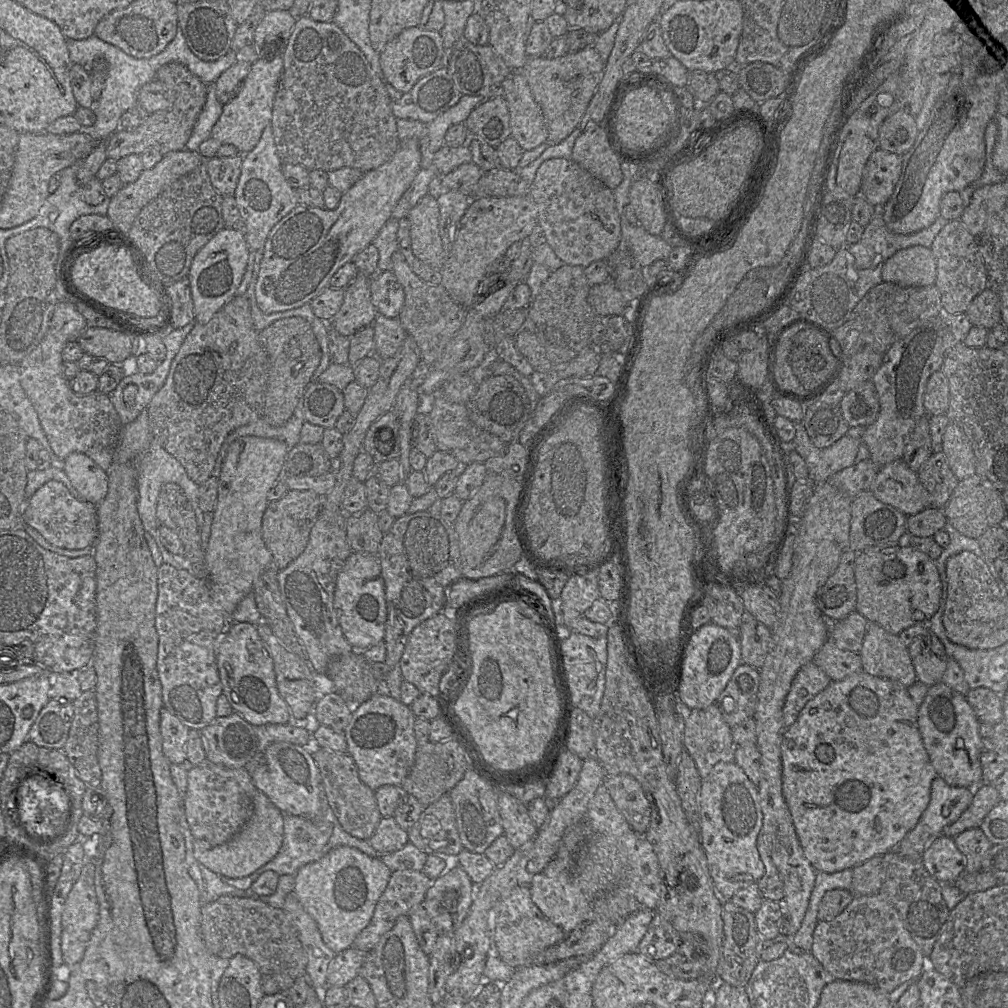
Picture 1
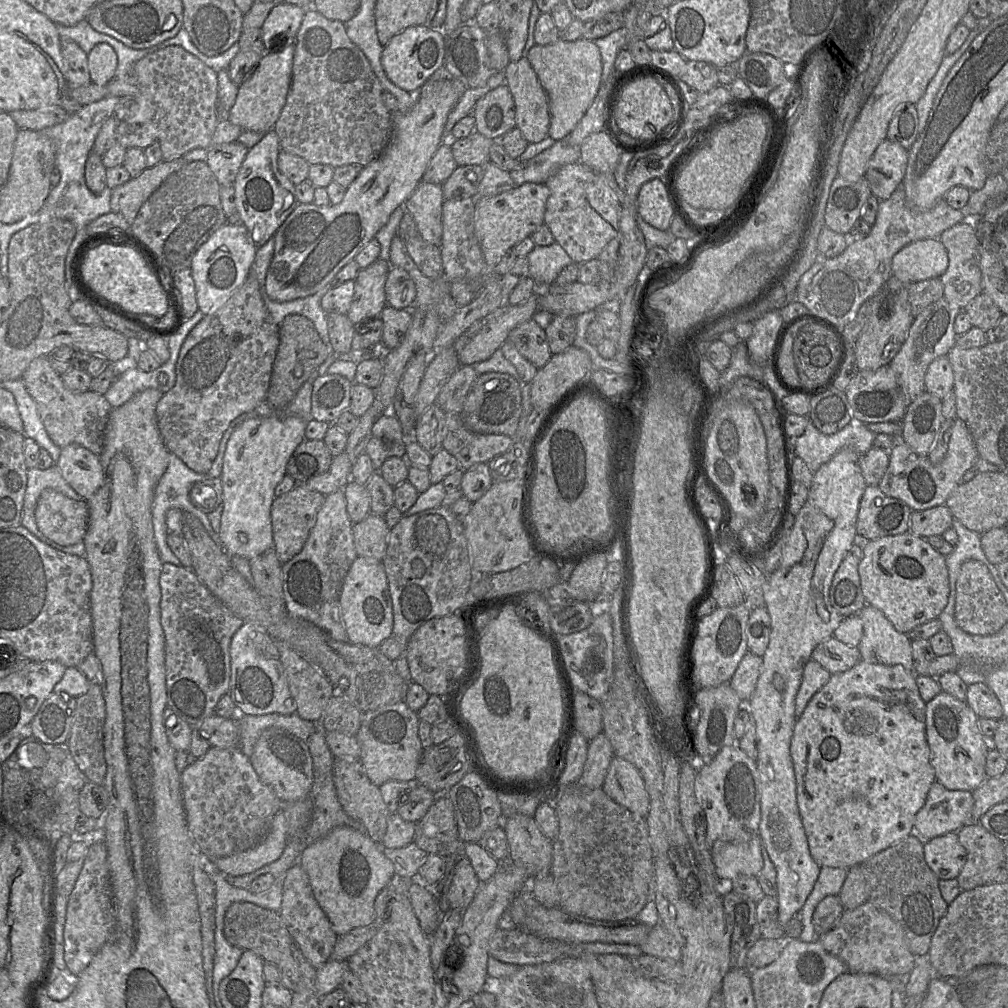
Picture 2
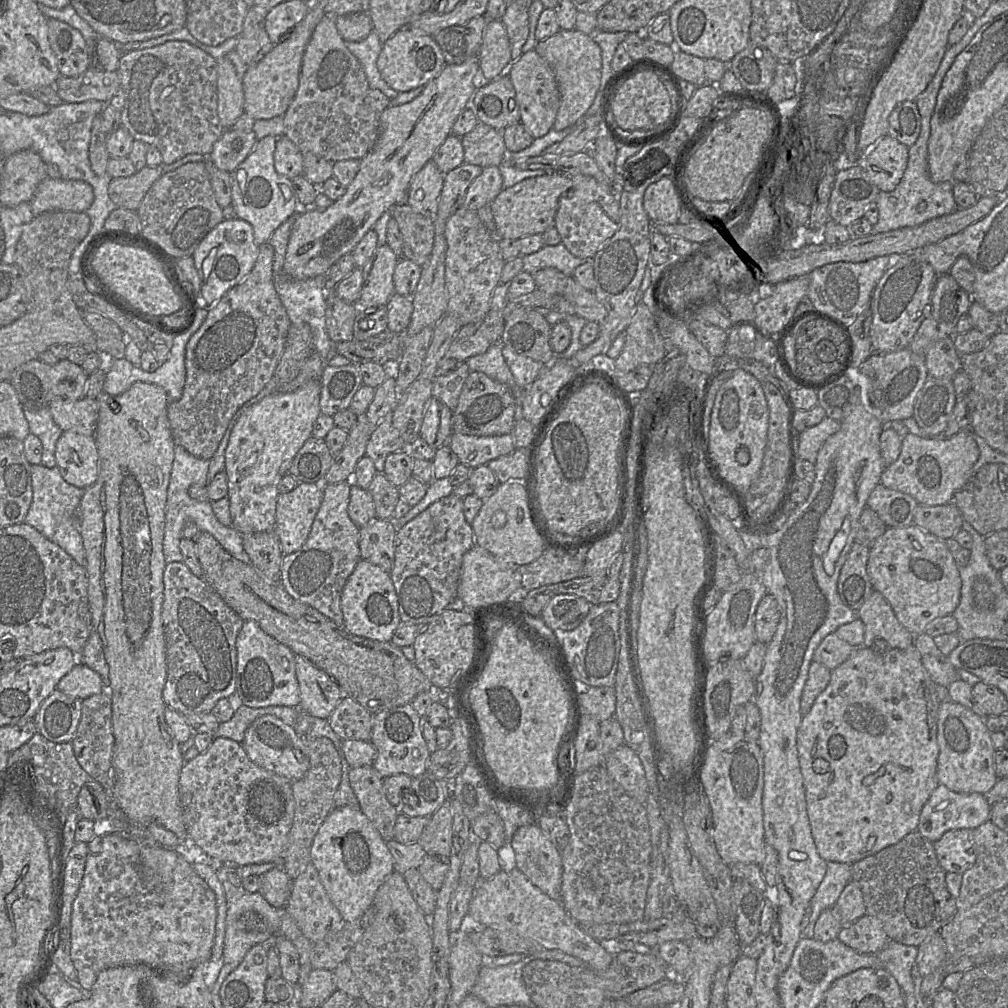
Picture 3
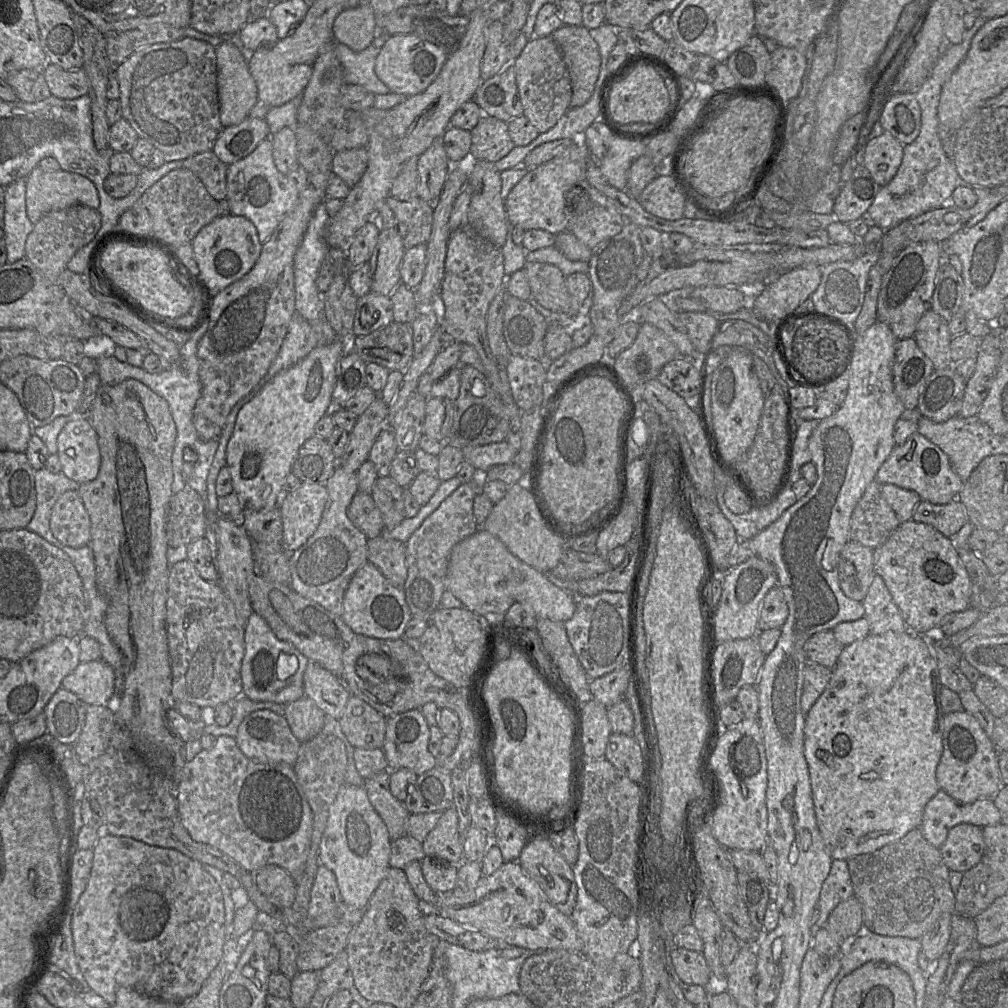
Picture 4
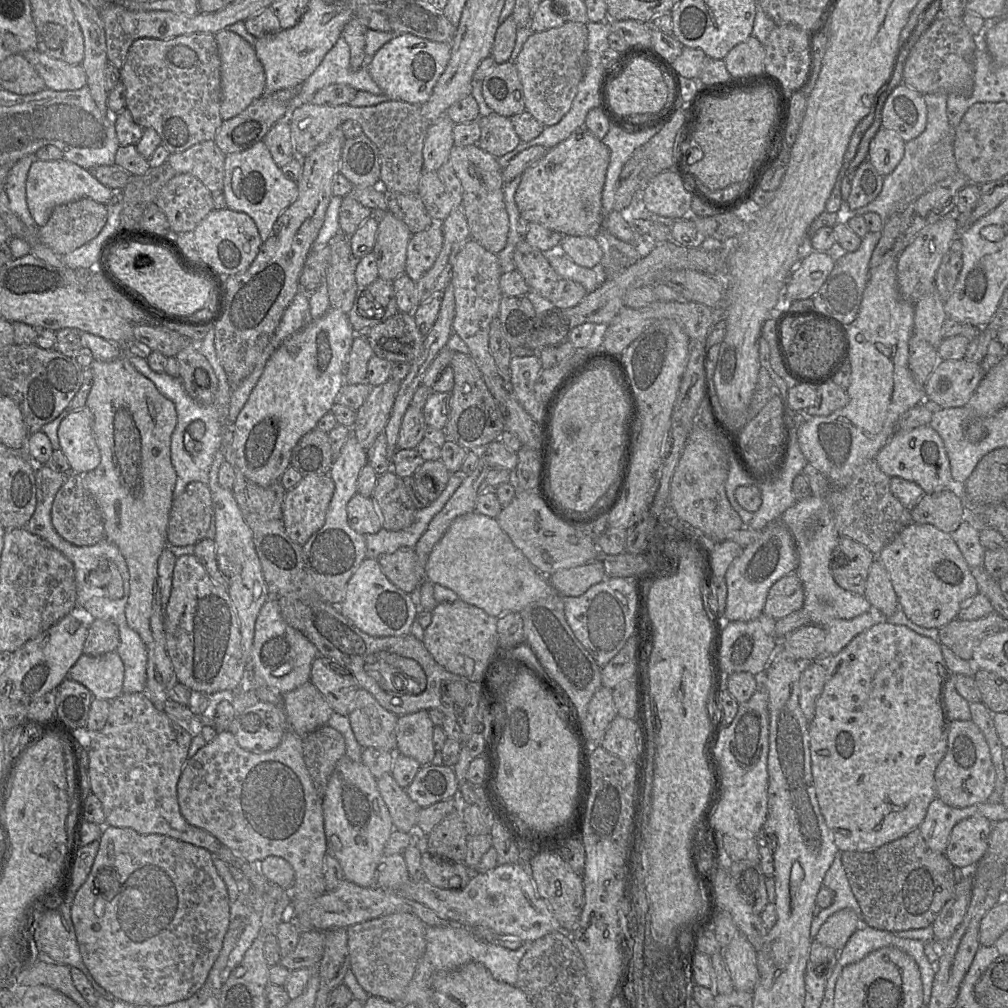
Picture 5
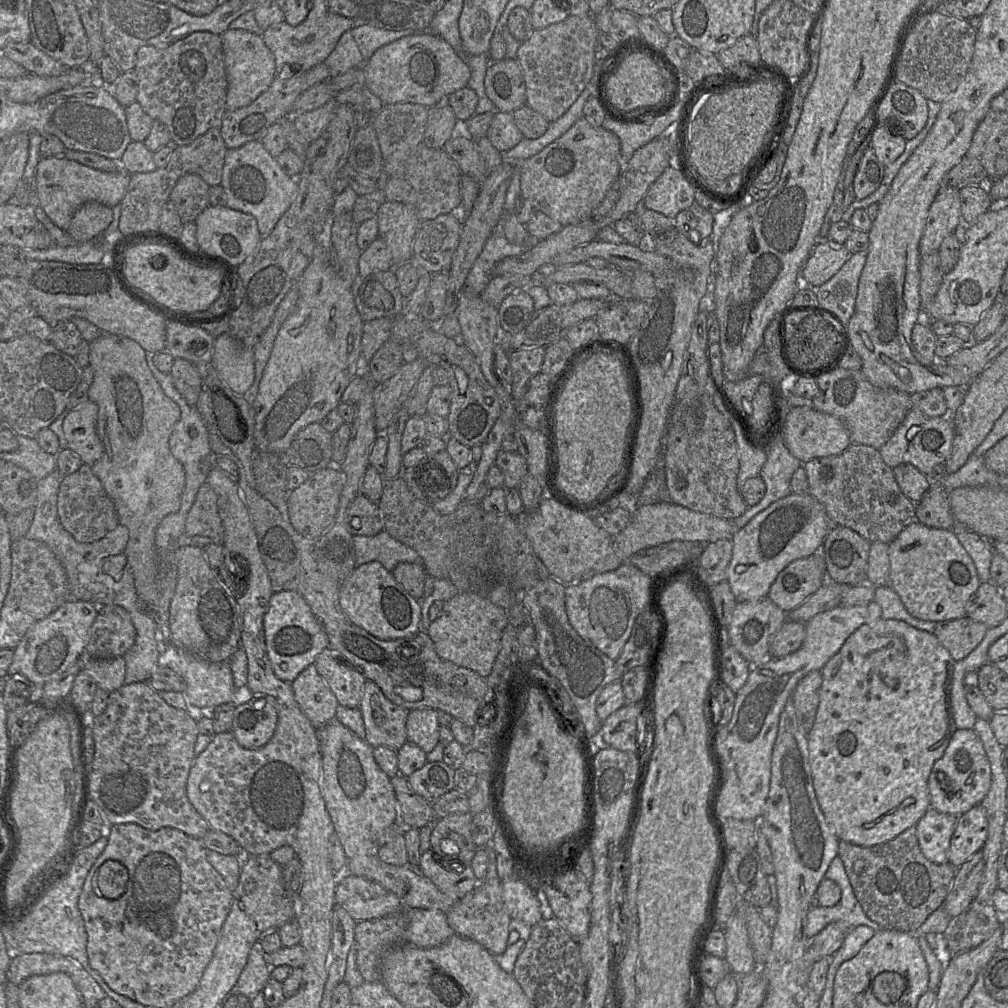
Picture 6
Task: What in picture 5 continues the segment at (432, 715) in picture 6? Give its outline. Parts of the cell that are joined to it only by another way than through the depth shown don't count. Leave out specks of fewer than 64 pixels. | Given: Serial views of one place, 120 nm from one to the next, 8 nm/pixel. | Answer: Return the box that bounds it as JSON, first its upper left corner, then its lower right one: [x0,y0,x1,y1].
[396,710,436,766]

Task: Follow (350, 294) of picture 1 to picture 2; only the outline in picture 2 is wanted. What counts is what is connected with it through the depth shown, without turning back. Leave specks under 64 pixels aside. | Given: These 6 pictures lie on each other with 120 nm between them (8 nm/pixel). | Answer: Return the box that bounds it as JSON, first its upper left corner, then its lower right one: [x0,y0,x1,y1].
[346,258,391,325]

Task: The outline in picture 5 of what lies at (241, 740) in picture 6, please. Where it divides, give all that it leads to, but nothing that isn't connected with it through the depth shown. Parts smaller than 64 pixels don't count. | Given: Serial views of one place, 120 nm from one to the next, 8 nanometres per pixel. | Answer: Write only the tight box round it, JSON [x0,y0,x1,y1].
[228,700,288,753]

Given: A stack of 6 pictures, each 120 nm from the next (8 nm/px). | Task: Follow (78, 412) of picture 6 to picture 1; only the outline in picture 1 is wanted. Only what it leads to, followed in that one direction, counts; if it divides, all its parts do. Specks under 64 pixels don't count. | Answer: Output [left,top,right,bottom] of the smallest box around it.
[63,453,108,505]

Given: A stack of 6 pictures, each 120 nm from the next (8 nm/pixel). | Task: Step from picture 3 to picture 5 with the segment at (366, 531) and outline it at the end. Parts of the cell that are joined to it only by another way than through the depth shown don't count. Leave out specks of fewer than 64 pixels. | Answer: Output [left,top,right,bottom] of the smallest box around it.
[377,547,425,594]

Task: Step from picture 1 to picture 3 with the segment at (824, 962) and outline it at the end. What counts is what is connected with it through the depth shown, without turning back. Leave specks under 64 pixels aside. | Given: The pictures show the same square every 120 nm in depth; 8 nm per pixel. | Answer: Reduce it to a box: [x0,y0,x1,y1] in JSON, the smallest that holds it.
[837,914,890,954]

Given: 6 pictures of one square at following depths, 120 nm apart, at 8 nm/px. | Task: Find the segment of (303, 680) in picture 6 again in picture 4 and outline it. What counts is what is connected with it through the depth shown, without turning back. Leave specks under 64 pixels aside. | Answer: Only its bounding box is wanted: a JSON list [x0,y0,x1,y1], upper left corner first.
[284,695,326,743]

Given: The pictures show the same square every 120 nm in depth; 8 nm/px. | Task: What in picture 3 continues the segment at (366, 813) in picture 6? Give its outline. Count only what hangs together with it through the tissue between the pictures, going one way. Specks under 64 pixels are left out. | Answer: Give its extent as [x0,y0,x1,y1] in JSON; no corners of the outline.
[310,808,394,923]

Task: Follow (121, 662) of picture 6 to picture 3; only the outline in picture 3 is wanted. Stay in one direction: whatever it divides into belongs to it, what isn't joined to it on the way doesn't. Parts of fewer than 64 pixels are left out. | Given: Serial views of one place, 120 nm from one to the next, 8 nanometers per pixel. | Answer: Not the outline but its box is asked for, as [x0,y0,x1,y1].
[56,663,104,700]

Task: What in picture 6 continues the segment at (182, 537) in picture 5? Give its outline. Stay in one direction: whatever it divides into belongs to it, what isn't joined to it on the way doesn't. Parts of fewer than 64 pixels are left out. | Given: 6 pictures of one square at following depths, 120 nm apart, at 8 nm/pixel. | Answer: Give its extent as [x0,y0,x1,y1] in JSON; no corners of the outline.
[185,483,224,543]

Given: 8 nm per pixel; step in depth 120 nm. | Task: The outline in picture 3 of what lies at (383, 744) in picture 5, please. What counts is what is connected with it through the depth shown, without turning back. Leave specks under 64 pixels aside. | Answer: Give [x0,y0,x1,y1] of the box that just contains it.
[327,697,373,741]

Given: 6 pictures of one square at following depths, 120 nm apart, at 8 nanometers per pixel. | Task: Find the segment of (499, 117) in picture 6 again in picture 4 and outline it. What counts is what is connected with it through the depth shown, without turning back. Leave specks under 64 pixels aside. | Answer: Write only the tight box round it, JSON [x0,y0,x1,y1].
[469,114,514,163]

